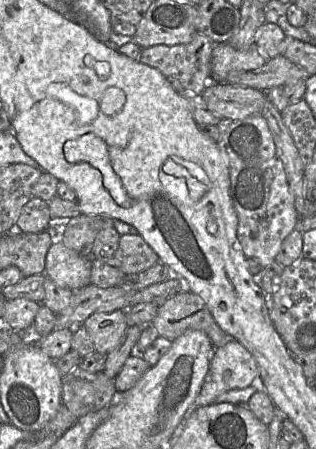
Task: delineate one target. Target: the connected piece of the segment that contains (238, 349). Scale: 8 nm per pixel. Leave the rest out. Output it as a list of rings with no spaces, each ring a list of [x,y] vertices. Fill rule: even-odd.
[[[232,339],[226,345],[215,348],[200,392],[183,422],[198,407],[215,403],[221,393],[251,386],[257,376],[257,363],[240,342]]]

